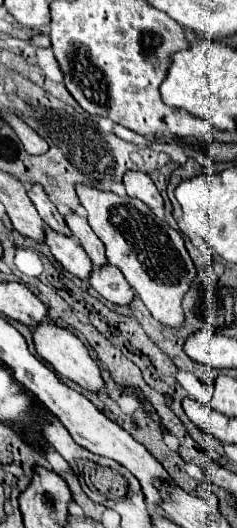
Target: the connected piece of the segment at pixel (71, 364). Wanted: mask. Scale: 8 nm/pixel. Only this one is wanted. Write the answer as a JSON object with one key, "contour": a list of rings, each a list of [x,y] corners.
{"contour":[[[41,324],[41,326],[33,328],[33,338],[35,338],[35,346],[37,346],[39,356],[45,358],[59,374],[63,374],[65,378],[73,380],[75,384],[79,384],[83,390],[87,390],[91,394],[105,390],[105,382],[103,382],[103,378],[99,374],[99,368],[91,360],[91,356],[87,352],[87,348],[83,346],[83,342],[69,328]]]}

